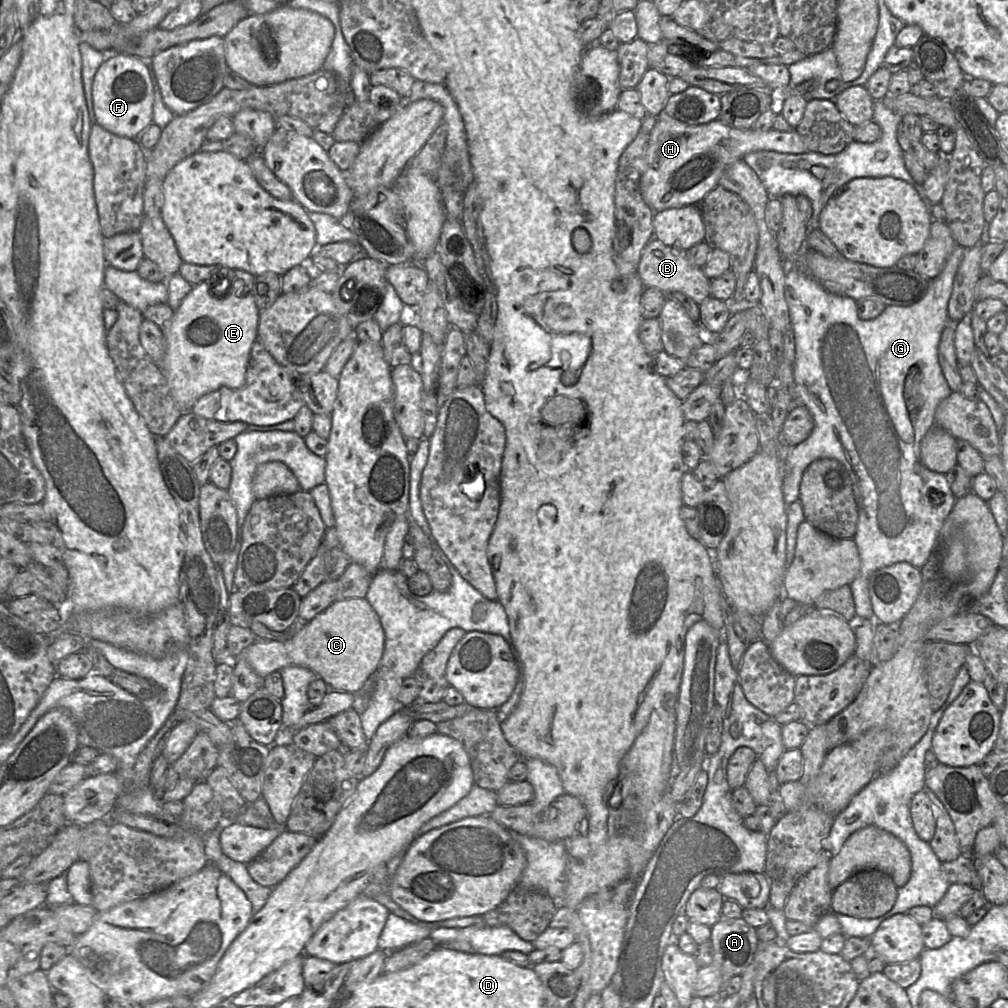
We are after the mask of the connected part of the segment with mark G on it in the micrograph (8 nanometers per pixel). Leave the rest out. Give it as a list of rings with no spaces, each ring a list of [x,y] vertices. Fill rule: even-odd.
[[[957,245],[949,258],[947,259],[943,270],[934,278],[929,280],[926,294],[918,302],[909,306],[887,305],[884,311],[874,319],[864,320],[858,316],[857,301],[853,298],[832,294],[824,289],[801,264],[792,265],[786,263],[787,271],[785,276],[784,294],[789,308],[791,329],[794,333],[794,341],[796,348],[796,356],[793,363],[793,374],[795,385],[798,391],[798,405],[804,405],[811,413],[814,419],[814,428],[807,439],[794,446],[786,459],[783,461],[784,477],[782,484],[783,498],[786,505],[799,499],[799,487],[802,475],[805,469],[815,460],[821,458],[833,458],[840,461],[848,470],[851,481],[854,499],[858,512],[858,521],[856,532],[853,540],[857,546],[860,556],[860,571],[857,577],[850,584],[851,593],[854,600],[855,614],[857,619],[874,619],[870,595],[869,595],[869,579],[877,569],[890,566],[898,562],[907,562],[916,568],[922,568],[935,549],[940,530],[950,514],[957,498],[953,495],[945,474],[936,473],[929,470],[923,465],[920,459],[920,442],[933,427],[935,423],[935,410],[938,404],[950,395],[952,392],[943,375],[939,364],[938,347],[942,331],[949,324],[948,318],[948,302],[952,294],[955,275],[958,271],[959,264],[963,259],[966,248]],[[911,369],[911,386],[918,389],[922,397],[922,406],[910,409],[905,397],[905,385],[908,373]]]

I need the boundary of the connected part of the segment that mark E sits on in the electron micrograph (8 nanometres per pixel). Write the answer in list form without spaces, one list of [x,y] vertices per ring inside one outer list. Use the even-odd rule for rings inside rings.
[[[234,279],[223,297],[210,292],[209,280],[193,286],[167,325],[164,333],[166,351],[161,367],[171,395],[182,412],[191,411],[200,397],[221,387],[243,386],[258,325],[259,309],[242,280]]]

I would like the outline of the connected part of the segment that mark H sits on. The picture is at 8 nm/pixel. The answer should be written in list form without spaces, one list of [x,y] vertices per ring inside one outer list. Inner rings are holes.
[[[662,112],[650,133],[640,190],[654,212],[686,205],[698,205],[719,184],[723,172],[734,162],[760,150],[800,154],[808,152],[800,135],[792,129],[741,130],[719,120],[689,125]]]

